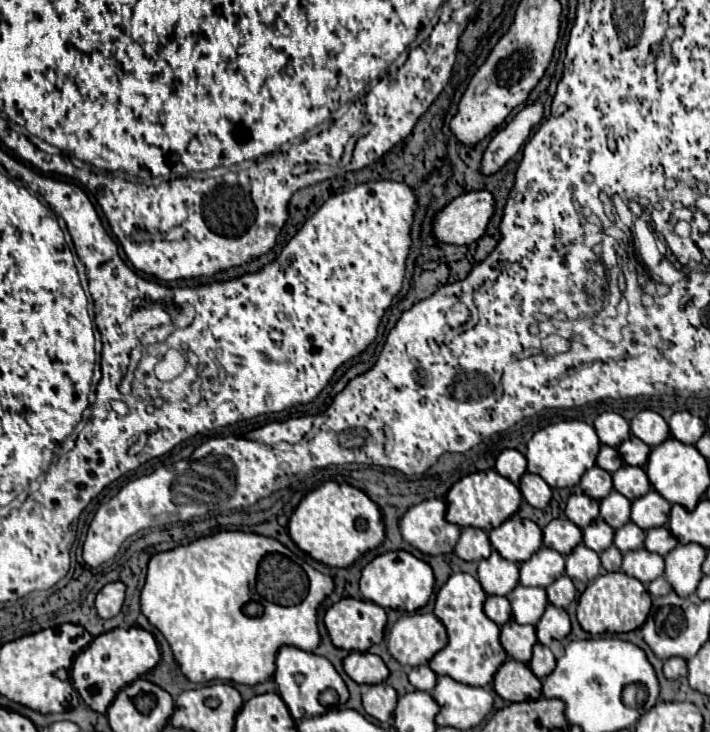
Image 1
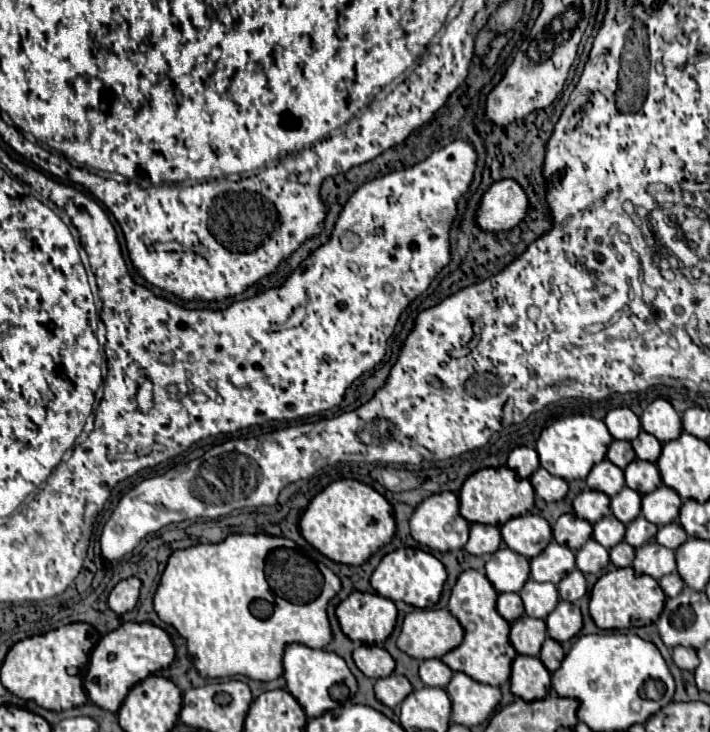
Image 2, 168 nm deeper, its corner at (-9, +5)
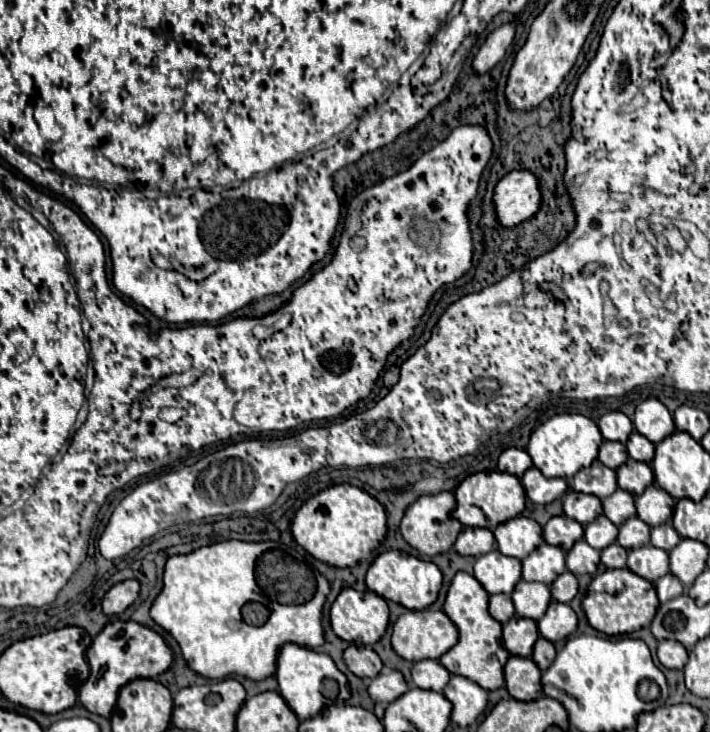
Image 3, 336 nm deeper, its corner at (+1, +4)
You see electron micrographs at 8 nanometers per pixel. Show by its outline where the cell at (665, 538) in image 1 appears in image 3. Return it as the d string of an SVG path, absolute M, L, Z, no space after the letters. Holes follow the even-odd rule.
M663 523L663 525L657 525L651 529L651 543L665 551L671 551L679 543L679 539L681 537L677 535L677 531L673 531L671 523Z

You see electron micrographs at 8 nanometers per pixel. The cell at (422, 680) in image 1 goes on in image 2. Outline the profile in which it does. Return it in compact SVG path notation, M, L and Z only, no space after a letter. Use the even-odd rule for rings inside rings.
M423 660L419 666L419 676L427 686L445 688L453 678L453 670L441 660Z

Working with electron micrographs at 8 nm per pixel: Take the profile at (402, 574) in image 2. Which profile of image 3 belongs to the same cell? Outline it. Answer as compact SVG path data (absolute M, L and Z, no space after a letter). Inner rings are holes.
M385 551L371 563L365 583L369 591L381 595L387 601L395 601L407 609L427 609L439 595L441 579L441 571L435 563L417 559L403 551Z

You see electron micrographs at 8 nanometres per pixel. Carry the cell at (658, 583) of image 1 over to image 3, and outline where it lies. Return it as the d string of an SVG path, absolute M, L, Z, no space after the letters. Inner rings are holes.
M667 573L667 575L663 575L661 579L655 581L655 591L657 591L657 595L659 595L659 601L665 603L665 601L681 595L683 585L681 585L681 581L679 581L675 575Z

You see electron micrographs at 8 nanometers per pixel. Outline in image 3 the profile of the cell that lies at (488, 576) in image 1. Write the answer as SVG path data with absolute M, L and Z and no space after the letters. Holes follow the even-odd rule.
M497 549L477 557L475 577L487 593L511 593L521 579L521 561L501 555Z

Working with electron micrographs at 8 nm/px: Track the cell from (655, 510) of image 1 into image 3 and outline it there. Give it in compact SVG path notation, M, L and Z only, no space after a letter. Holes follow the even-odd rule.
M653 483L641 495L635 497L635 507L637 507L637 517L643 519L649 527L655 527L671 519L675 499Z

